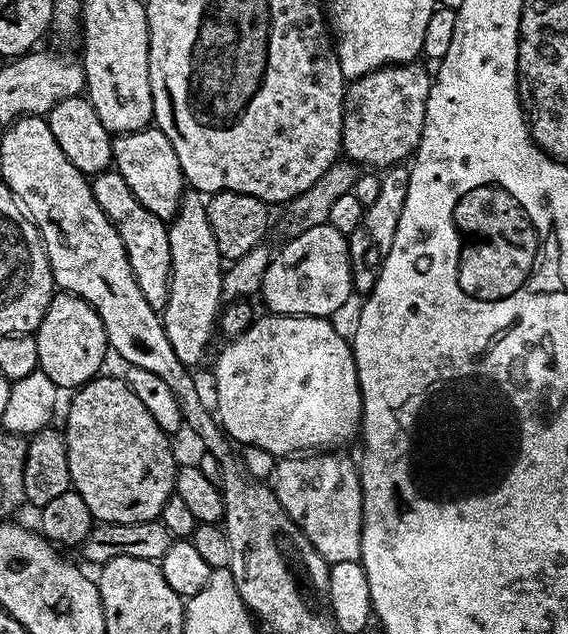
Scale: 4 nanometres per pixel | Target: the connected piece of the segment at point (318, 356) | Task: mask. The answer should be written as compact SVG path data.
M267 313L266 318L255 317L254 323L244 332L244 336L235 338L225 343L226 347L218 354L214 362L214 398L218 401L216 406L216 417L221 429L235 443L242 442L243 447L258 446L267 450L275 456L294 456L299 452L314 452L319 448L342 448L345 442L350 442L359 437L362 424L362 393L358 383L358 369L354 359L354 347L346 338L333 326L330 318L297 318L295 314L271 314Z

